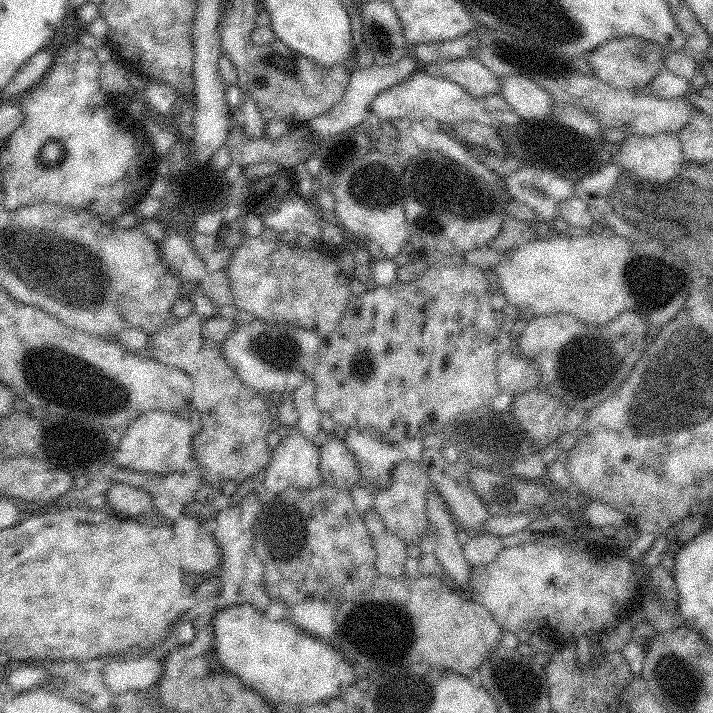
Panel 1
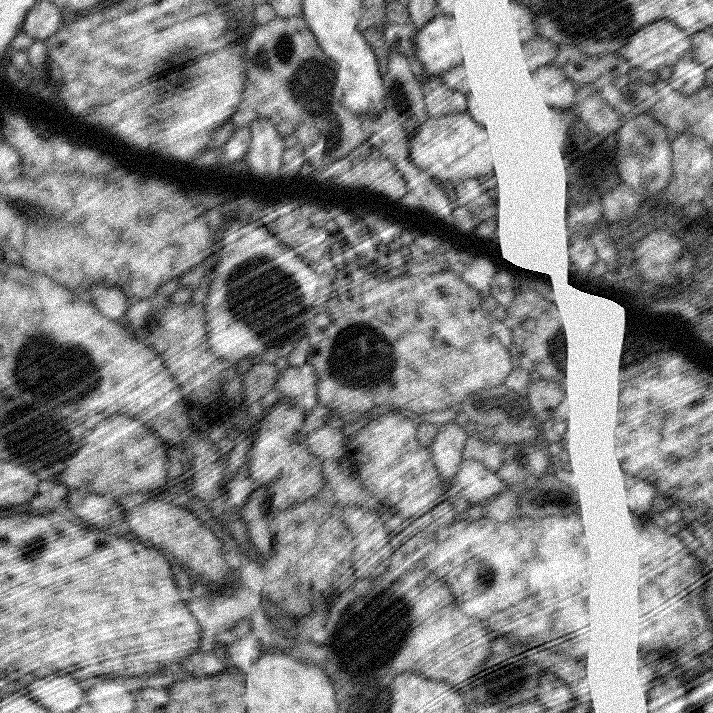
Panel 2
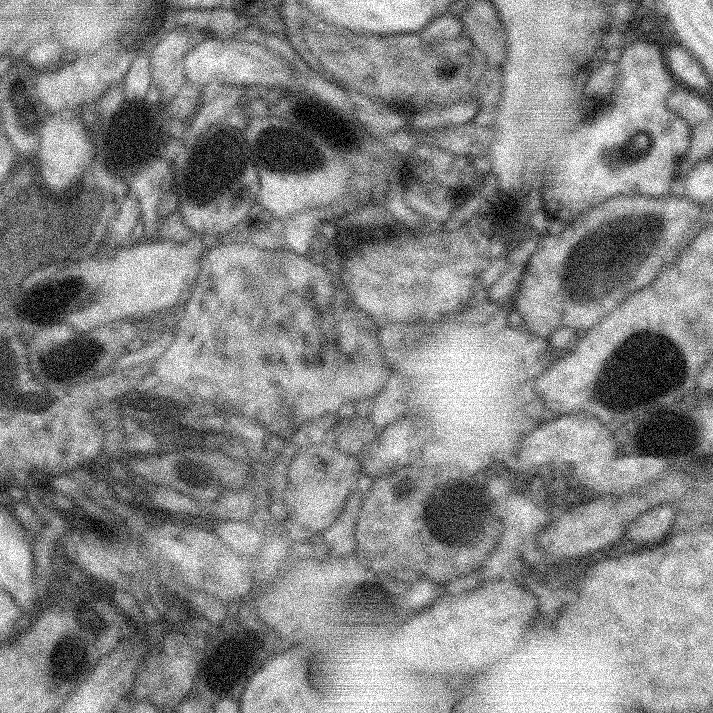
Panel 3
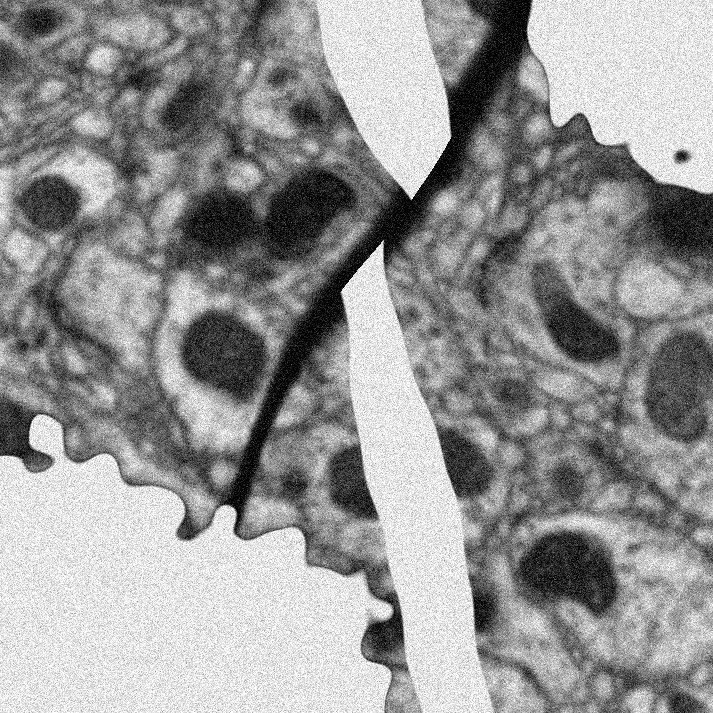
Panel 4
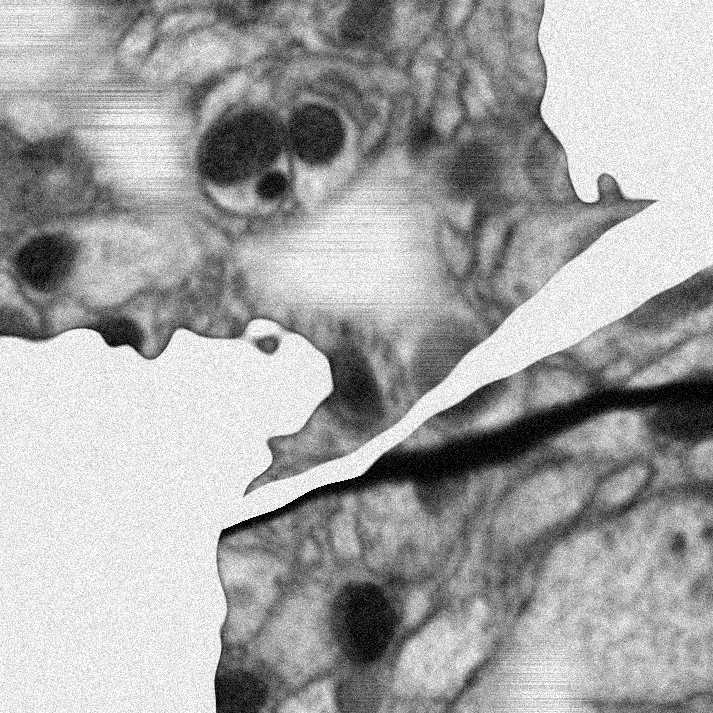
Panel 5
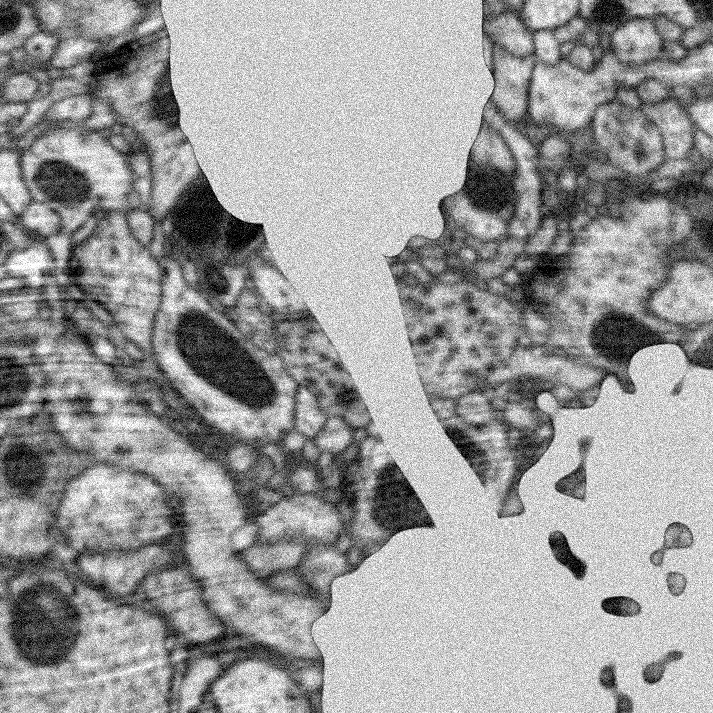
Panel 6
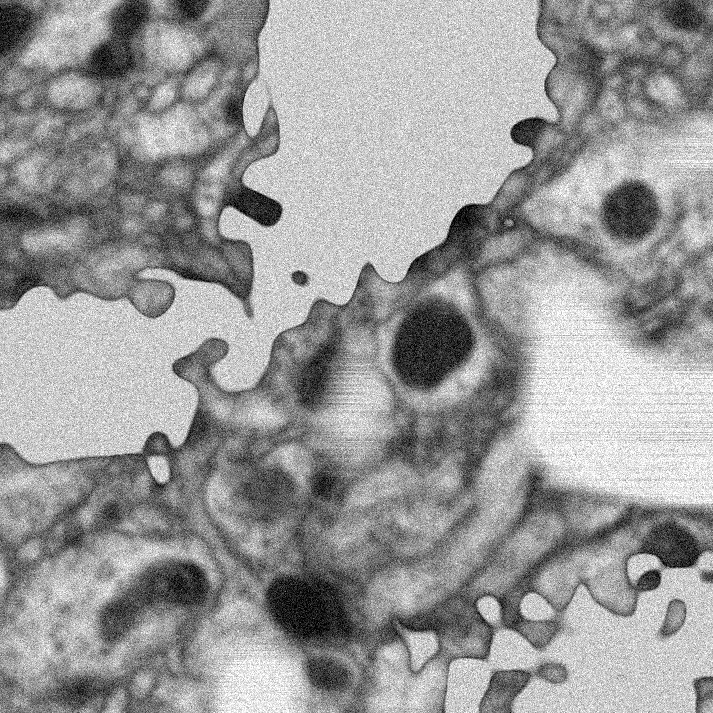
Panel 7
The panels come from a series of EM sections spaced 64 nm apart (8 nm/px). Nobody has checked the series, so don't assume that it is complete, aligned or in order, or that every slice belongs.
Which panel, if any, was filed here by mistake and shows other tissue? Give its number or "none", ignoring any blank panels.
none

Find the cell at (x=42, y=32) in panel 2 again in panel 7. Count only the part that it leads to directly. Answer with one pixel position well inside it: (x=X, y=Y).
(x=630, y=40)

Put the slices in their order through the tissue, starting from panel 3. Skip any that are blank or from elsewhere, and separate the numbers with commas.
3, 1, 5, 2, 7, 6, 4

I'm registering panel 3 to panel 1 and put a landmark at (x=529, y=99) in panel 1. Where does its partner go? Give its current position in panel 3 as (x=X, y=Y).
(x=139, y=74)

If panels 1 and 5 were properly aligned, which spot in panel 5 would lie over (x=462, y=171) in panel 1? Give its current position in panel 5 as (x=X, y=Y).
(x=216, y=129)

